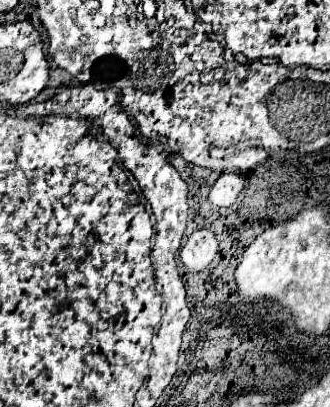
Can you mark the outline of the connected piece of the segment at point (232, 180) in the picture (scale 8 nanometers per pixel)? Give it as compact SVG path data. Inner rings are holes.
M220 175L208 193L208 201L214 207L230 207L244 187L242 175Z

